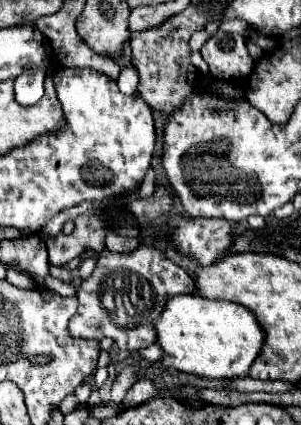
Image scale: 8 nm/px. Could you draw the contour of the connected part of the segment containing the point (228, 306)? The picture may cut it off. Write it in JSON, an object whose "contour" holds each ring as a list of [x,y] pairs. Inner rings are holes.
{"contour":[[[176,295],[166,303],[162,319],[158,319],[158,345],[164,349],[162,367],[210,377],[230,379],[248,375],[252,363],[262,351],[266,333],[258,327],[256,315],[244,305],[232,301],[212,301],[200,295]]]}

